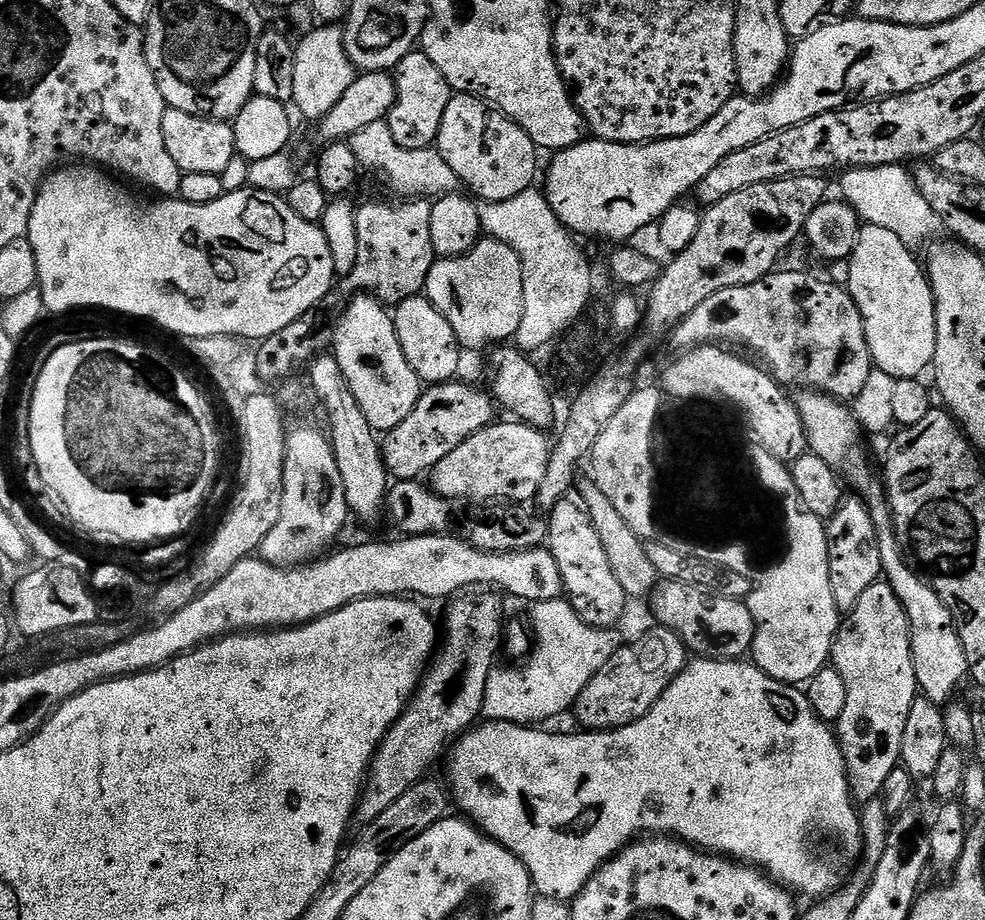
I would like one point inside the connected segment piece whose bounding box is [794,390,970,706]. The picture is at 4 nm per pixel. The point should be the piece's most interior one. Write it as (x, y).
(940, 660)

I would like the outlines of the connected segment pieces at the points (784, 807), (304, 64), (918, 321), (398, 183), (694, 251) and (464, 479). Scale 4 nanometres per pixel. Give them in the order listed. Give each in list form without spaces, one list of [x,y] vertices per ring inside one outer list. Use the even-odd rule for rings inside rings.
[[[696,658],[691,661],[668,689],[662,698],[640,720],[630,726],[615,728],[609,732],[543,732],[540,726],[511,724],[501,720],[480,722],[464,733],[455,744],[451,745],[447,757],[448,780],[451,799],[461,808],[463,815],[475,824],[481,832],[487,833],[506,850],[510,850],[525,866],[532,879],[533,889],[543,899],[571,902],[590,882],[592,875],[606,861],[617,856],[637,838],[645,834],[671,834],[685,844],[693,845],[709,854],[719,854],[737,862],[751,864],[763,870],[778,884],[801,897],[814,896],[825,898],[843,889],[849,881],[863,850],[861,836],[861,813],[857,801],[852,795],[852,785],[848,767],[844,761],[844,750],[840,746],[837,733],[832,732],[825,721],[814,714],[807,695],[799,687],[783,684],[780,680],[771,680],[755,663],[744,660],[706,660]]]
[[[316,26],[295,45],[294,94],[291,103],[312,122],[319,122],[341,100],[356,81],[358,69],[352,65],[344,49],[344,30],[340,26]]]
[[[864,224],[859,240],[848,259],[846,287],[859,308],[866,326],[867,344],[873,365],[896,380],[921,377],[927,367],[935,363],[937,350],[936,300],[923,265],[914,258],[915,253],[899,237],[882,226]]]
[[[387,120],[373,122],[366,130],[358,130],[347,141],[350,150],[354,150],[354,158],[368,171],[377,172],[397,192],[400,198],[439,198],[449,196],[451,192],[460,192],[462,185],[458,174],[450,170],[446,158],[435,146],[422,150],[405,150],[394,142],[394,134],[390,134]]]
[[[809,174],[806,176],[791,176],[785,180],[775,180],[769,184],[759,184],[758,186],[750,186],[746,190],[738,190],[738,194],[730,194],[730,198],[722,198],[722,202],[711,205],[701,215],[700,226],[698,228],[698,234],[694,234],[694,242],[690,242],[690,246],[686,246],[686,250],[675,253],[671,257],[672,260],[667,265],[663,265],[662,271],[659,276],[656,277],[654,283],[651,285],[650,291],[652,293],[648,296],[648,304],[646,300],[646,307],[642,312],[642,329],[652,340],[660,340],[664,335],[671,333],[675,325],[682,323],[687,316],[694,314],[694,310],[698,310],[698,306],[702,306],[702,302],[706,302],[706,298],[710,298],[714,294],[718,294],[718,290],[726,290],[727,288],[737,288],[738,286],[750,286],[754,282],[758,282],[764,276],[767,276],[769,272],[773,271],[777,267],[776,264],[780,260],[780,255],[795,242],[796,239],[801,239],[802,233],[807,226],[807,219],[810,218],[810,214],[814,213],[816,207],[826,200],[828,188],[823,184],[821,177],[816,174]]]
[[[511,422],[512,424],[488,424],[478,434],[470,434],[454,454],[446,454],[442,462],[430,473],[430,487],[437,495],[449,502],[456,500],[484,500],[480,502],[511,502],[524,504],[535,501],[538,490],[542,486],[542,478],[546,478],[546,468],[552,457],[553,441],[548,441],[547,431],[532,428],[528,424]]]

